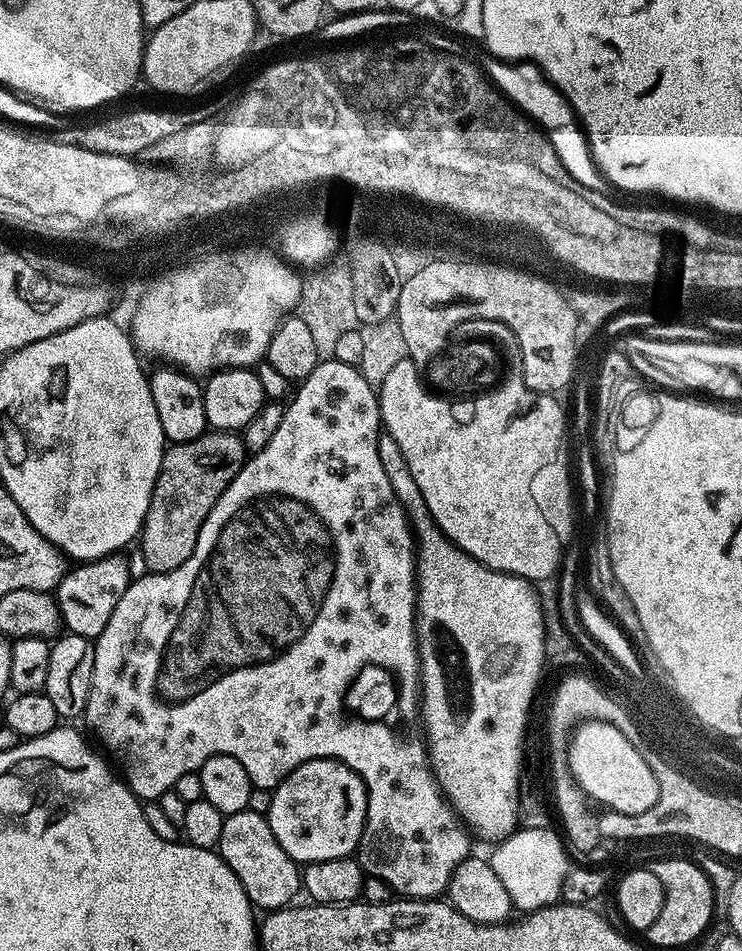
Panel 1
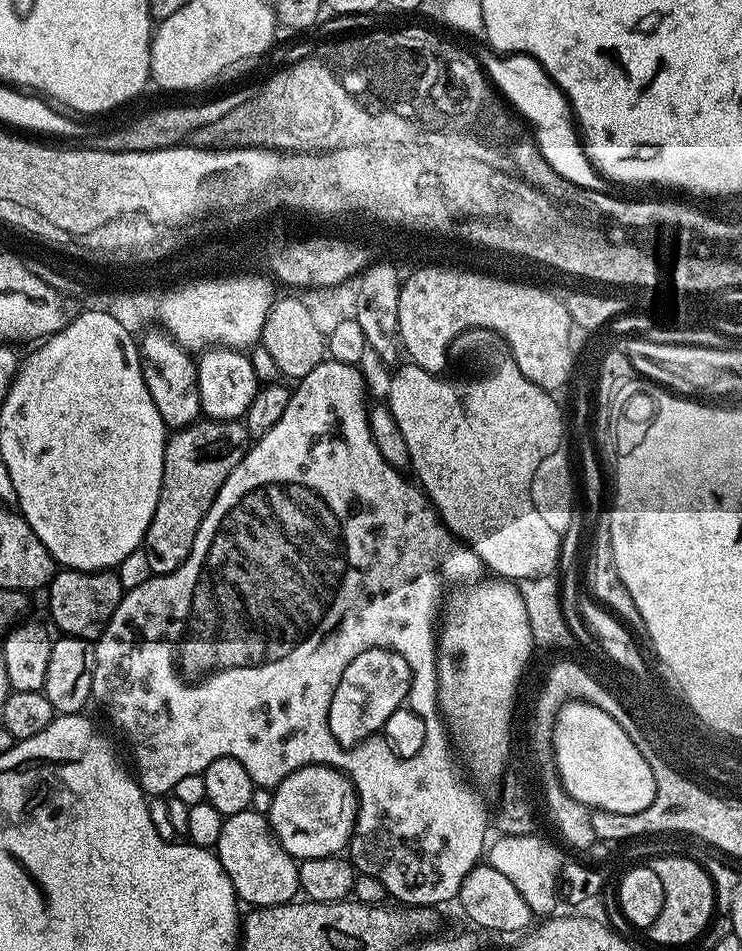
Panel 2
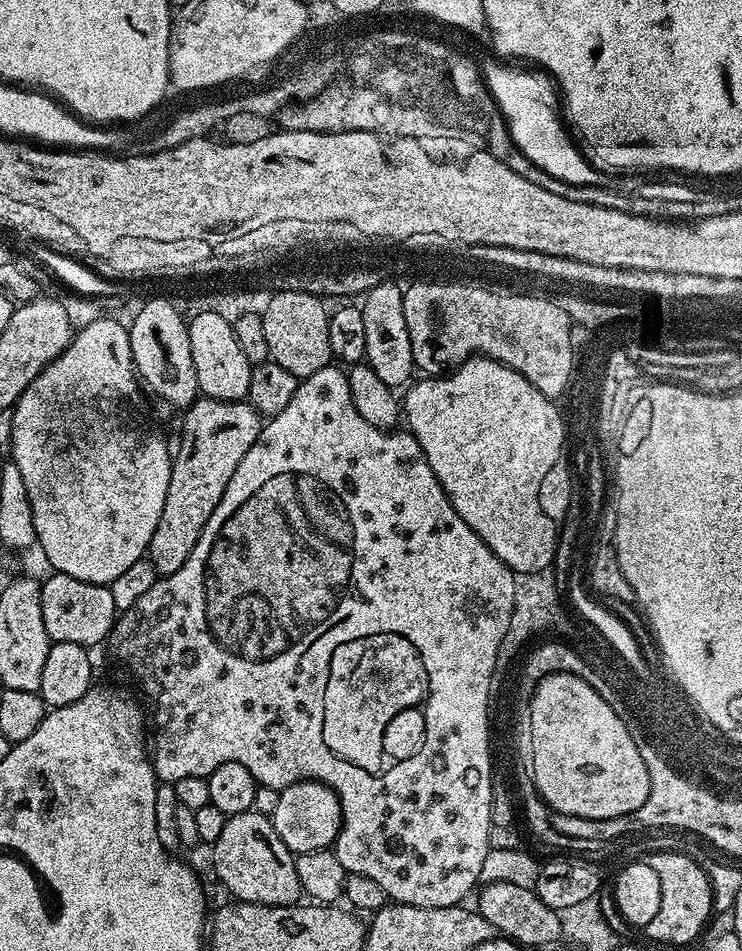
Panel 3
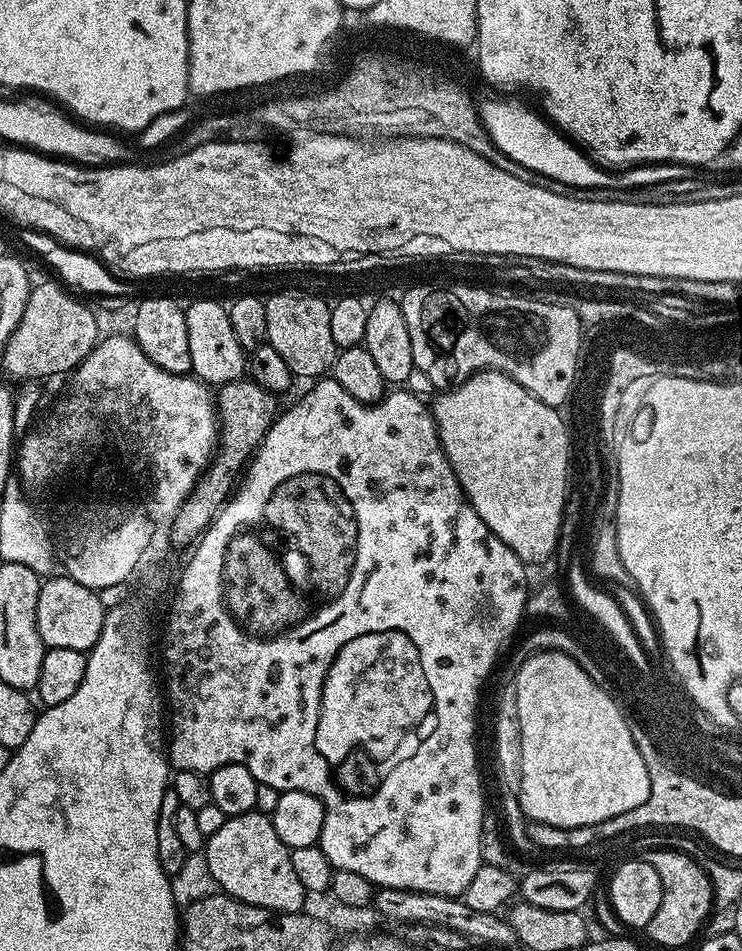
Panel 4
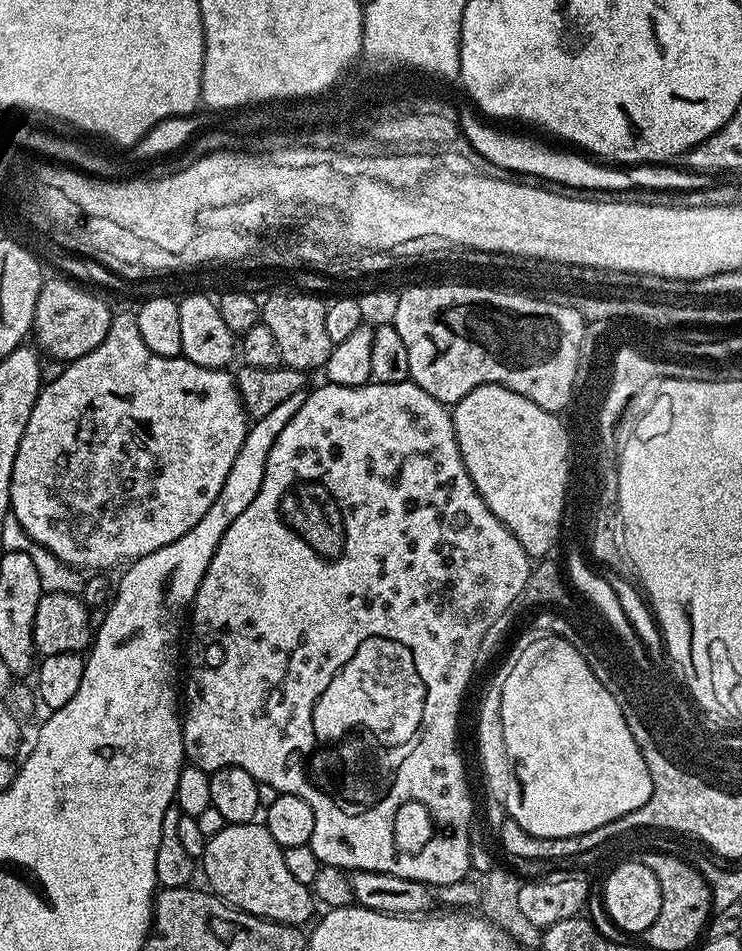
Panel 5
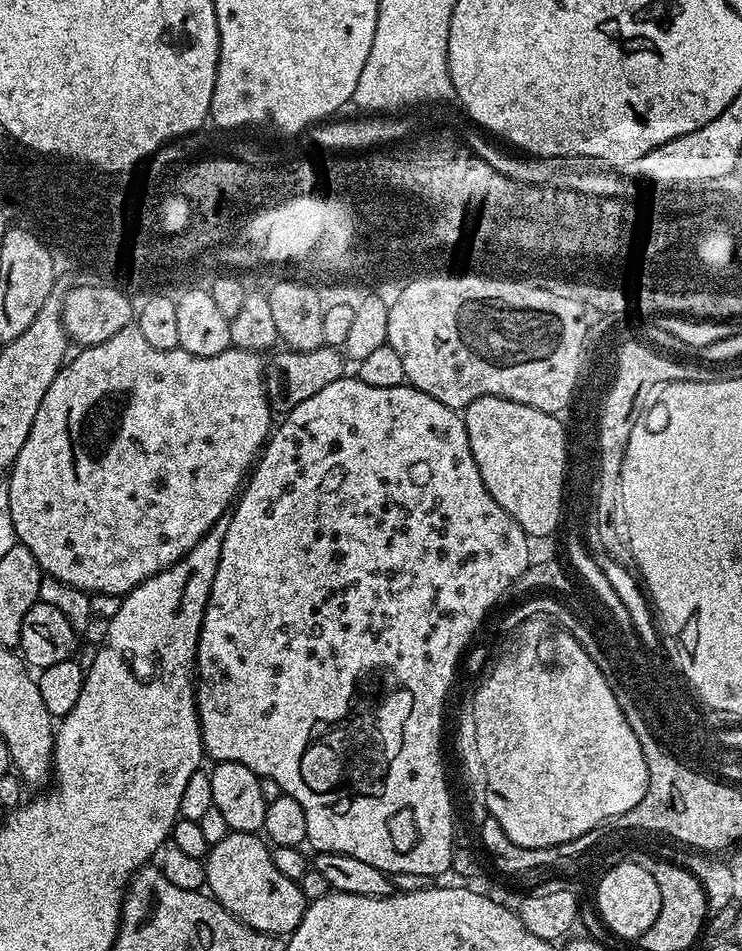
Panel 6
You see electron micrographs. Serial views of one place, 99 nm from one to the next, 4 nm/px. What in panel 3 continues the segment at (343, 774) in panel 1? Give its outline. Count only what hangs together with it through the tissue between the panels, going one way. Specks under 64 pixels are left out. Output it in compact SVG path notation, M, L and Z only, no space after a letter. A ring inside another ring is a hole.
M300 780L297 784L280 789L278 806L270 819L278 838L286 842L293 854L319 848L331 849L335 845L336 835L340 833L340 799L334 789L318 780Z

